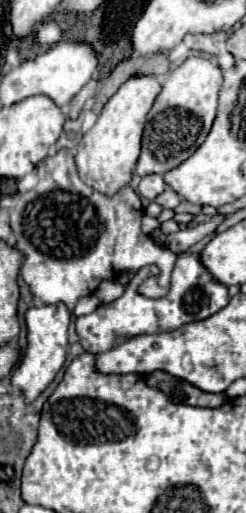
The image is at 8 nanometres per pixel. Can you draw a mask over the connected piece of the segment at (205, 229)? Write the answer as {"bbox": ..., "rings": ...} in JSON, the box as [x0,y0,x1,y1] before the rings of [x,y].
{"bbox":[165,216,223,254],"rings":[[[213,216],[213,220],[207,224],[197,224],[193,228],[185,228],[185,230],[179,230],[175,234],[169,234],[165,246],[169,250],[173,250],[175,254],[181,254],[181,252],[189,250],[195,242],[199,242],[203,236],[213,234],[215,228],[221,224],[221,220],[223,220],[223,216]]]}

